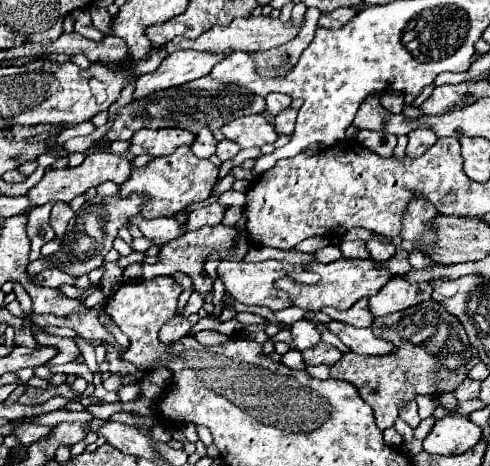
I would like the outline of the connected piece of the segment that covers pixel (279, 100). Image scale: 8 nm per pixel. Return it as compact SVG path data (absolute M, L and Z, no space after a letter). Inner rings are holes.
M270 93L266 97L266 113L276 117L280 111L284 111L288 105L290 105L290 97L288 95L282 95L282 93Z

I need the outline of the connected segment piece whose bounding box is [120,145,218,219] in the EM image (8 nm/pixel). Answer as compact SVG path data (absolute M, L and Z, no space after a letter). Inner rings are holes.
M182 145L172 155L156 157L148 165L134 169L134 175L120 185L120 195L128 197L130 193L146 193L150 197L150 203L142 209L144 219L174 217L186 205L206 199L216 181L218 181L218 167L206 159L198 159L188 145Z

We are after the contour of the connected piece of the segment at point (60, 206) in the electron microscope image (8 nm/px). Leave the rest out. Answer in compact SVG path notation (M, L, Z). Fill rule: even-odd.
M54 203L52 213L50 213L50 227L54 229L56 237L62 239L66 233L66 225L70 221L70 217L74 215L74 211L70 209L68 203Z

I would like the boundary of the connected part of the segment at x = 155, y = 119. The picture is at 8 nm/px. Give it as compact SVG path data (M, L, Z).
M200 77L186 85L164 89L164 91L152 93L144 99L136 99L132 103L128 103L124 109L118 111L116 123L104 135L104 139L106 141L116 141L116 139L128 141L128 139L132 139L134 131L138 131L142 127L150 127L150 129L180 127L190 133L198 133L202 127L208 127L210 131L216 131L228 121L246 117L250 113L262 113L262 111L264 111L264 99L246 91L244 87L238 87L234 83L220 83L210 77Z

